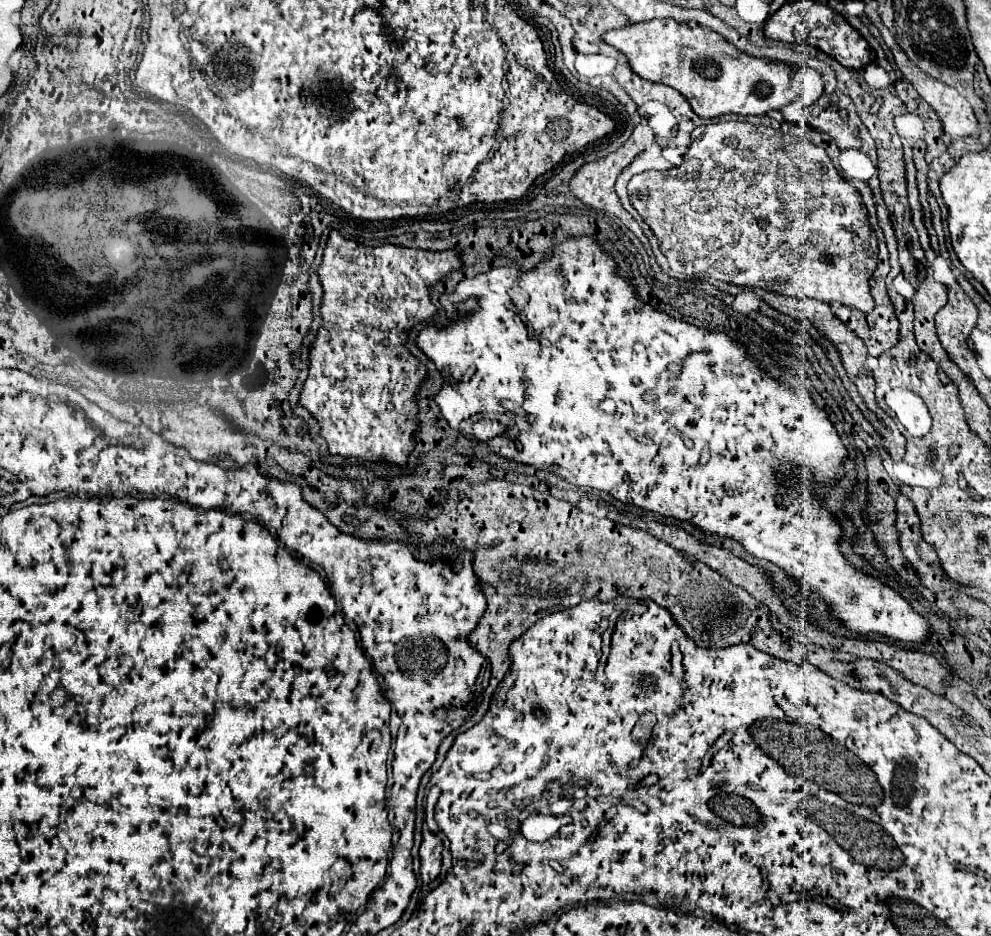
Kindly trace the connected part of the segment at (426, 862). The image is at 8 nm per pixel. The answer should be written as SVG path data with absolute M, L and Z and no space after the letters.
M426 825L423 827L423 840L419 848L420 875L423 885L429 885L441 872L443 843Z

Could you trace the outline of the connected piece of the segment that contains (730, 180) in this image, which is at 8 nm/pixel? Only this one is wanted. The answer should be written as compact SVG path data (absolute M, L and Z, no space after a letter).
M718 122L718 124L706 124L692 132L692 144L688 146L684 154L684 162L676 168L670 168L666 172L642 172L634 176L628 184L630 202L636 208L636 212L642 216L642 220L652 228L654 236L660 242L660 250L666 256L672 270L680 274L692 274L692 276L704 276L712 280L722 280L728 284L738 284L744 288L760 288L768 292L776 292L782 296L792 298L814 298L820 302L840 302L844 306L856 308L860 312L872 312L874 300L870 296L868 280L876 268L878 258L878 240L868 224L866 206L862 204L860 192L840 176L840 172L834 168L832 160L828 158L826 150L822 146L812 144L808 138L796 138L782 134L780 130L766 128L766 126L752 126L748 122Z

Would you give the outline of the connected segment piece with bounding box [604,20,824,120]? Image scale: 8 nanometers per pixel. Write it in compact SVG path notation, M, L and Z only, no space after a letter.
M648 20L610 30L604 34L604 42L628 58L634 74L648 82L666 84L678 90L692 110L706 120L730 112L754 116L766 114L770 110L780 110L800 96L812 104L824 92L822 78L812 68L788 66L742 54L718 32L702 26L680 24L674 20Z

